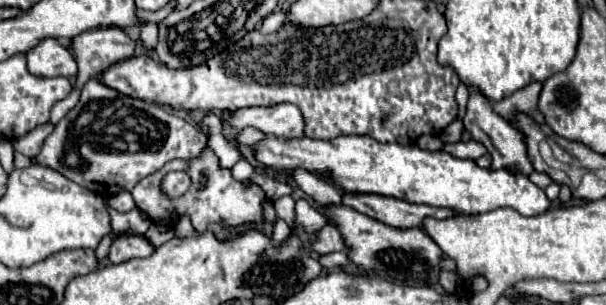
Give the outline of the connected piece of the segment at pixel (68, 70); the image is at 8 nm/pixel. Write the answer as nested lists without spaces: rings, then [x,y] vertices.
[[[44,39],[40,45],[26,53],[28,71],[40,77],[74,77],[76,61],[68,47],[56,39]]]

